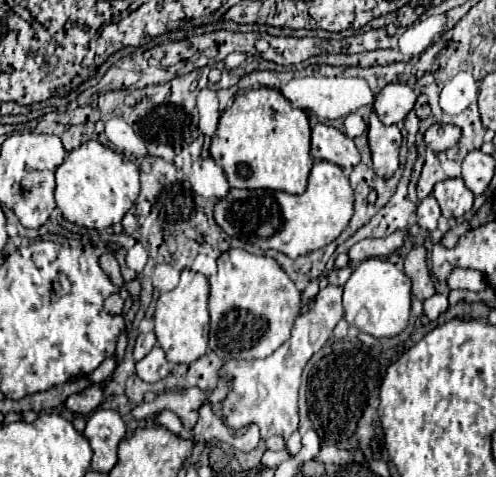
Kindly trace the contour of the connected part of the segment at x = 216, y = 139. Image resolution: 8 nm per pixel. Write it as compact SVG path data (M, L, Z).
M255 88L235 96L233 106L221 114L217 132L211 140L211 156L223 168L227 182L233 188L269 188L269 190L283 190L287 194L305 192L307 176L313 166L309 150L311 150L311 128L307 114L299 108L293 108L277 88Z

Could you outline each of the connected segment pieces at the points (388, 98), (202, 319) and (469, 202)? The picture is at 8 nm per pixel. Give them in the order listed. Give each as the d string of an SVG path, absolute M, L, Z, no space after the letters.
M387 84L373 102L373 110L383 124L397 124L415 106L415 92L407 84Z
M187 268L181 272L181 280L177 288L159 296L155 306L155 316L153 316L155 334L169 362L173 364L195 362L207 352L207 340L209 340L207 298L209 298L209 280L203 274L191 272Z
M463 178L437 182L433 188L433 196L441 206L441 214L448 219L462 217L473 206L473 192L465 186Z

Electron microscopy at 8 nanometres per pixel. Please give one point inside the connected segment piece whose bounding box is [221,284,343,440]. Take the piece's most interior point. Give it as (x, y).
(264, 392)

